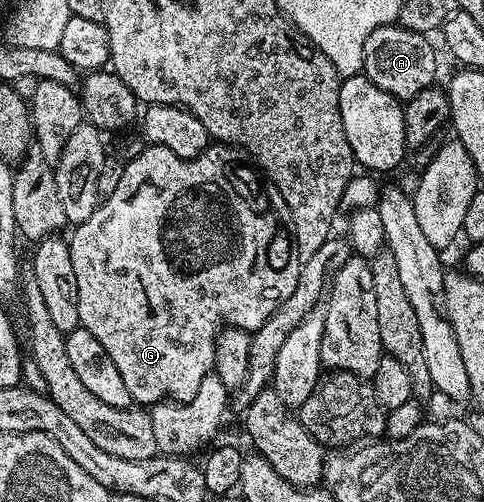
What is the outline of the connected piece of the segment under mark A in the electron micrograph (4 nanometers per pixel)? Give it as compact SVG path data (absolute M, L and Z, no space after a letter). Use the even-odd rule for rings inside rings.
M396 22L380 26L372 30L372 34L368 34L368 42L364 42L362 72L373 84L380 86L380 90L403 102L410 100L420 94L420 90L431 87L438 72L434 48L426 40L429 39L423 33L404 30Z

